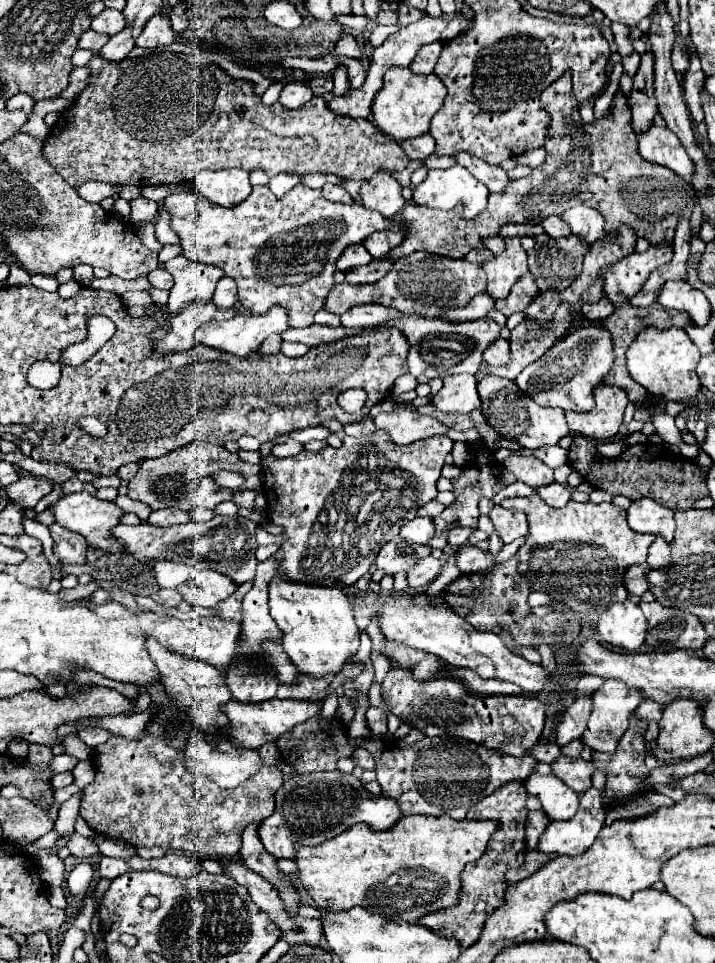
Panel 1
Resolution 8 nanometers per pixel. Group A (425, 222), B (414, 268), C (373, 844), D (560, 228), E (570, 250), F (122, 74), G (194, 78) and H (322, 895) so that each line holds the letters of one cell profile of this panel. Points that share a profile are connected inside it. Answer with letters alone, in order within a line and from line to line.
A
B
C H
D
E
F G

